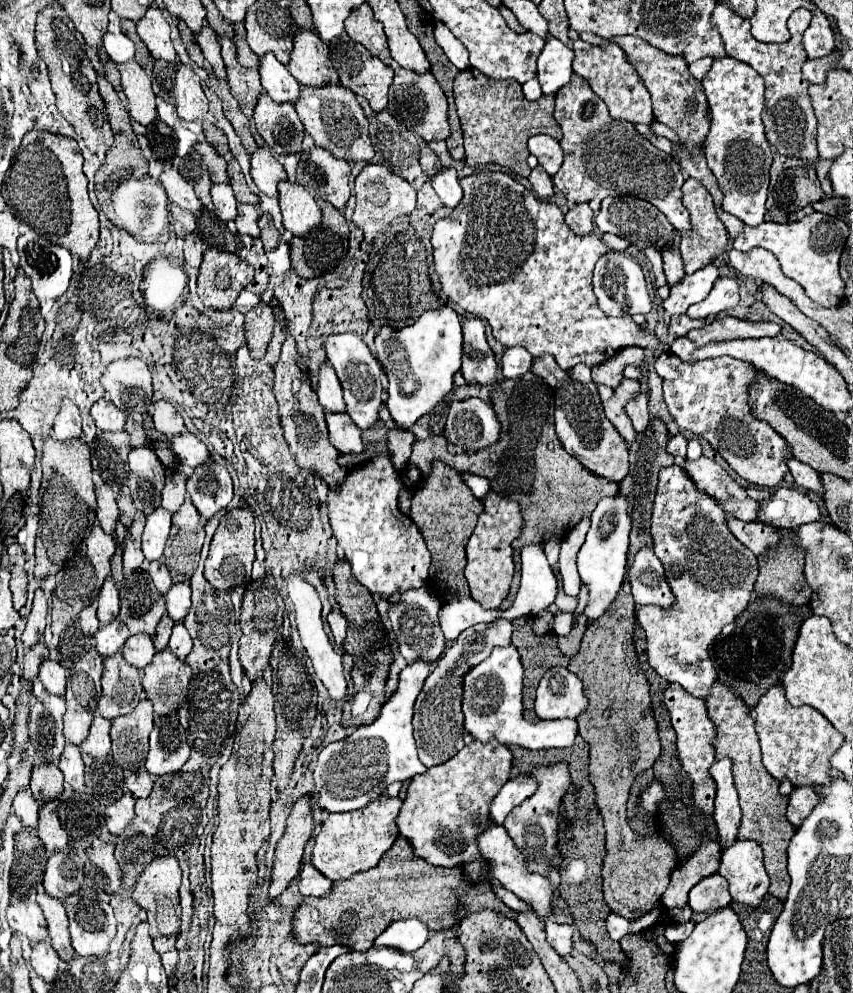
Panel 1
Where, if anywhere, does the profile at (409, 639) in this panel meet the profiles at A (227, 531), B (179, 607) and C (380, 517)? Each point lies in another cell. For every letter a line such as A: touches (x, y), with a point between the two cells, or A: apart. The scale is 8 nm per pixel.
A: apart
B: apart
C: touches (407, 589)

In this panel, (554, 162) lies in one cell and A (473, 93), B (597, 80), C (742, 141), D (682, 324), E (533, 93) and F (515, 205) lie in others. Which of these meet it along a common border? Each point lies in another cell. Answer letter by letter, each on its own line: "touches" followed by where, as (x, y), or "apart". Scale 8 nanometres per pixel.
A: touches (540, 133)
B: apart
C: apart
D: apart
E: apart
F: apart

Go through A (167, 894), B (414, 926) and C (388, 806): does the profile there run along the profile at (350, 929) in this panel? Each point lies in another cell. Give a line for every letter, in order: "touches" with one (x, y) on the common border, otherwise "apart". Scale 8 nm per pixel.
A: apart
B: touches (402, 919)
C: touches (371, 867)

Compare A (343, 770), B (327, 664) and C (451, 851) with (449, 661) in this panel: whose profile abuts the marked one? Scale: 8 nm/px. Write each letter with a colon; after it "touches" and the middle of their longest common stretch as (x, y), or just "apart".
A: touches (412, 724)
B: apart
C: touches (447, 759)

